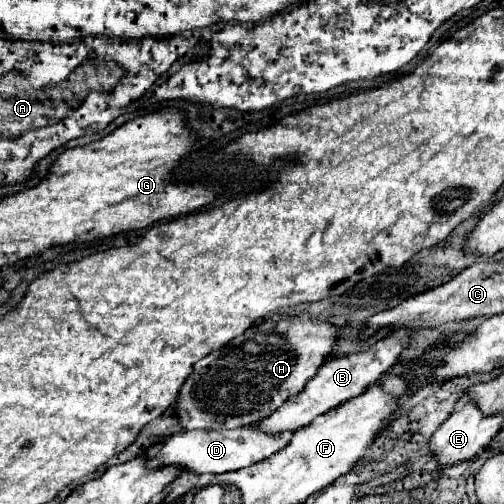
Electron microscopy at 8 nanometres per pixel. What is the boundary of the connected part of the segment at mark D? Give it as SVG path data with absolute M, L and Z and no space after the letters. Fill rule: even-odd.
M242 426L236 430L184 430L180 434L170 436L160 444L156 454L148 456L148 468L164 468L164 466L178 466L182 470L190 470L194 474L224 474L242 470L258 460L264 460L284 448L290 440L292 432L282 432L276 436L268 436L256 426Z

